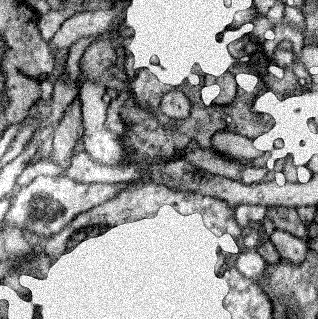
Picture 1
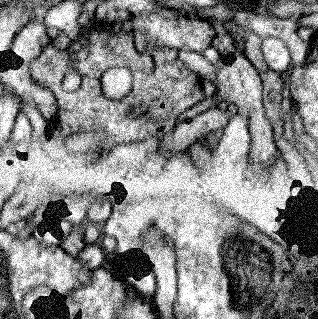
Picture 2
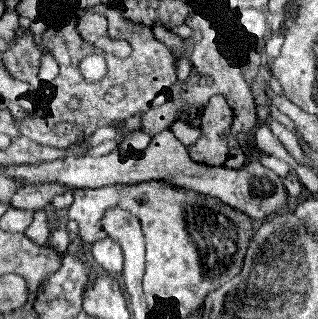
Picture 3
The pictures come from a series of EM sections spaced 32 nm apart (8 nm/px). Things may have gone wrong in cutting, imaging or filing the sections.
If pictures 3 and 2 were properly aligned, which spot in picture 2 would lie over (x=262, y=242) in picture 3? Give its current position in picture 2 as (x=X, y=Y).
(x=295, y=274)

